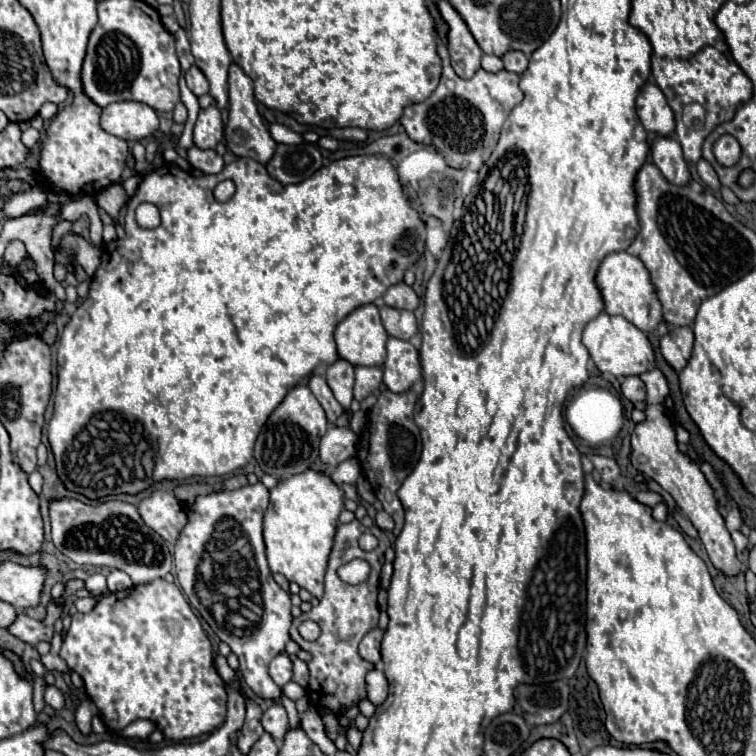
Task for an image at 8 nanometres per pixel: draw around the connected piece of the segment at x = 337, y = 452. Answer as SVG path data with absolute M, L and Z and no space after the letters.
M330 426L326 436L320 442L320 460L324 464L336 466L356 456L356 446L358 446L358 436L352 432L350 426L344 428Z

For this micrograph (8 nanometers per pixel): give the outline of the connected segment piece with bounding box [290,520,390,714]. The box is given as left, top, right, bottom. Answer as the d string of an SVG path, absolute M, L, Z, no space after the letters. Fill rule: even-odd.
M358 520L350 522L350 524L340 524L336 538L334 538L334 548L328 560L328 570L326 570L326 586L324 586L324 596L320 600L320 604L316 608L312 608L310 612L304 612L302 616L292 620L292 628L290 628L290 636L292 640L296 640L300 644L302 650L308 650L314 658L308 662L310 668L310 684L308 684L308 698L318 706L318 708L328 708L332 712L340 712L340 706L354 706L358 704L362 698L366 698L366 684L364 684L364 676L370 668L374 668L374 664L366 662L360 658L358 654L358 644L360 640L366 636L366 632L370 632L372 628L376 628L378 624L378 604L376 604L376 596L378 596L378 576L380 576L380 560L378 560L378 550L372 552L364 552L358 546L358 538L362 532L374 534L382 548L388 548L390 540L386 538L386 534L378 528L378 526L370 526L364 528ZM354 558L362 558L368 560L368 564L372 566L370 578L358 586L346 584L338 578L336 570L354 560ZM304 620L314 620L316 624L320 624L320 636L314 642L304 640L298 634L298 626Z

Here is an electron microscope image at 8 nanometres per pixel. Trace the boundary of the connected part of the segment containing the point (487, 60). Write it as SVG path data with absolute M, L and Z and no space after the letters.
M484 54L484 56L482 56L482 68L484 68L486 72L500 72L500 70L502 70L502 60L500 60L498 56L488 56L488 54Z

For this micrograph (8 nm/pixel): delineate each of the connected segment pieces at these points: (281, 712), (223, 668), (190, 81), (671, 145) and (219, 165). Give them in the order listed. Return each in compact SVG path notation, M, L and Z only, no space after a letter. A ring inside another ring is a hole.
M274 702L262 716L262 726L264 730L274 738L274 740L282 740L286 730L288 730L288 716L286 710L280 702Z
M216 656L216 668L218 668L218 674L224 678L224 682L228 682L228 684L232 684L232 682L236 682L236 672L228 666L228 662L226 662L226 658L224 656Z
M194 64L186 74L184 74L184 78L186 78L186 84L188 84L188 88L196 94L196 96L202 96L202 94L208 94L208 90L210 90L210 84L208 84L208 78L204 76L204 72Z
M658 138L652 144L652 162L660 168L670 184L688 184L690 172L676 138Z
M192 146L192 148L188 148L186 158L194 168L198 168L206 174L218 174L224 168L222 156L216 154L216 150L200 150L200 148Z

